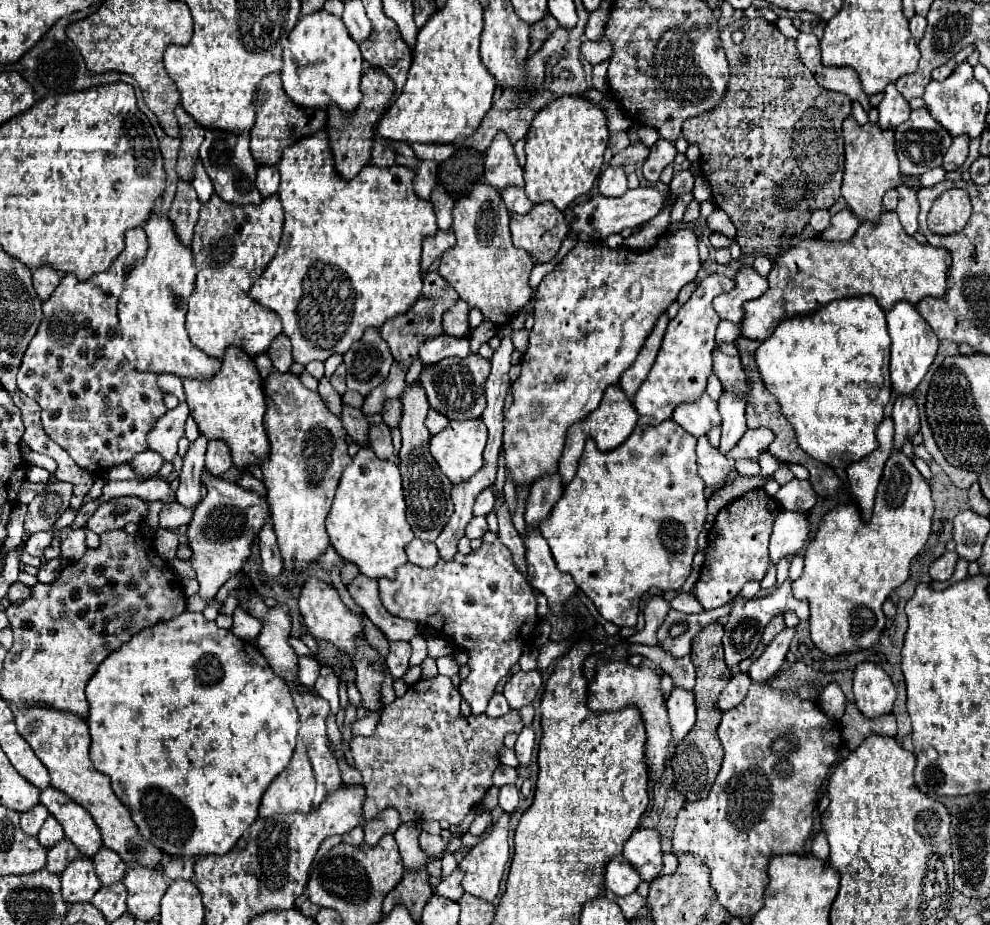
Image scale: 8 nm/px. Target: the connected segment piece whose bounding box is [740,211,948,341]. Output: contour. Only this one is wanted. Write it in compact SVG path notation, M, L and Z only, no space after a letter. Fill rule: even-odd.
M884 211L878 223L864 221L856 235L848 241L824 241L820 237L800 239L798 245L784 251L768 275L768 291L744 303L744 319L740 335L764 341L772 335L780 321L804 313L812 313L834 299L844 297L876 297L882 309L890 309L898 301L916 305L926 295L944 295L948 273L948 251L918 243L906 235L896 211Z

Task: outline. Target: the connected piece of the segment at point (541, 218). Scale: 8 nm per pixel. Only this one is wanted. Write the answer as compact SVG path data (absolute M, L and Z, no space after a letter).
M552 203L534 205L528 215L512 215L512 241L526 249L536 261L550 261L568 235L568 225L560 209Z

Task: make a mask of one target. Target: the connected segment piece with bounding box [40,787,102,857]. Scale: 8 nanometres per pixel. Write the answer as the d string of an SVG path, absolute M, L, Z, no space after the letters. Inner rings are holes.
M48 787L40 793L40 803L46 805L50 815L58 819L58 823L64 827L66 837L78 847L82 855L92 857L100 849L100 831L92 815L82 805L74 803L66 793L56 791L54 787Z

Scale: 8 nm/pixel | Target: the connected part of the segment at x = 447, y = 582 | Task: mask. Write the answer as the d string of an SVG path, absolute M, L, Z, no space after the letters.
M494 541L490 545L482 543L478 551L472 551L468 555L456 553L452 561L440 559L430 569L406 563L398 569L396 579L382 577L378 579L378 585L380 585L382 605L388 609L388 613L400 619L414 621L428 631L436 631L440 633L440 637L444 637L446 641L468 653L470 675L460 683L460 693L470 703L474 715L486 711L486 705L494 695L496 683L510 675L510 669L520 661L524 649L528 649L530 639L534 637L540 625L536 613L536 595L526 577L518 571L518 567L514 567L508 547L502 545L500 541Z

